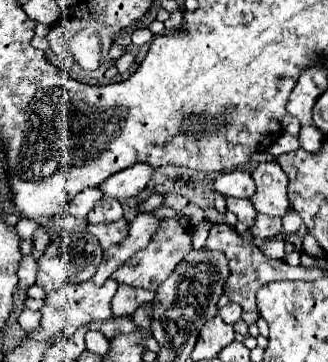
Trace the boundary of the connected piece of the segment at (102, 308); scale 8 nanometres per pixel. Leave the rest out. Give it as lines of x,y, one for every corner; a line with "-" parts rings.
108,278
102,286
92,284
92,280
88,282
80,282
80,284
64,284
60,290
48,294
46,304
42,308
42,322
40,328
34,332
28,332
24,336
22,342
28,340
40,340
40,342
50,342
52,338
58,336
58,332
64,332
64,328
68,328
68,334
72,334
78,326
86,324
86,322
94,322
94,320
108,320
108,316
112,316
110,310
110,300
116,294
116,280

